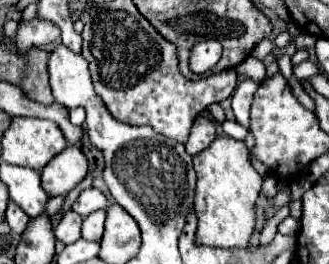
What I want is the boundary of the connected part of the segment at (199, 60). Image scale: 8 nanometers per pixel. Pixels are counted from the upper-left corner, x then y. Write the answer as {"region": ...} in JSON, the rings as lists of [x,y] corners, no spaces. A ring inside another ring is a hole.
{"region":[[[219,42],[197,44],[195,50],[191,50],[191,68],[193,70],[209,70],[217,64],[219,56],[221,56],[221,44]]]}

